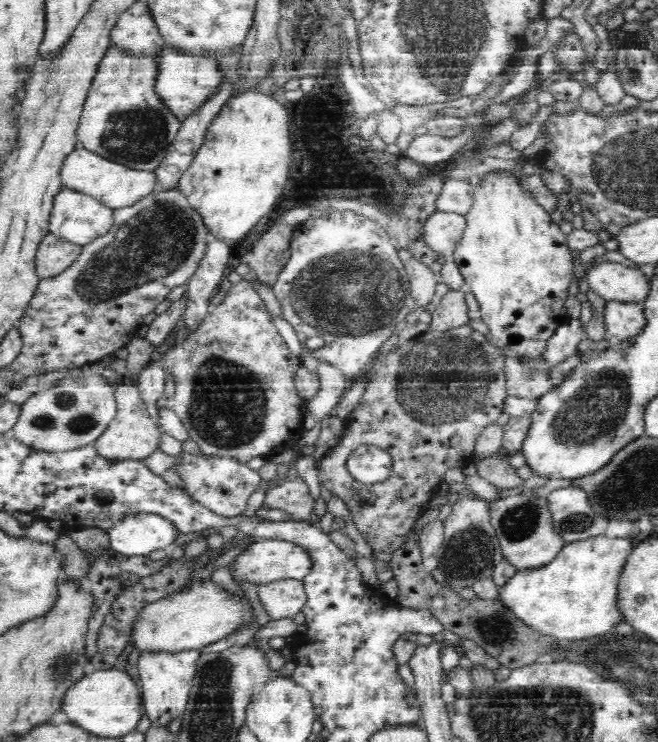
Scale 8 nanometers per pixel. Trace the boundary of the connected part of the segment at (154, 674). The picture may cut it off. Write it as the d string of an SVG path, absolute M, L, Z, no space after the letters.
M155 649L154 651L140 653L137 663L138 679L143 686L146 712L152 726L164 726L164 724L168 724L172 719L184 712L193 687L201 649L178 652Z

